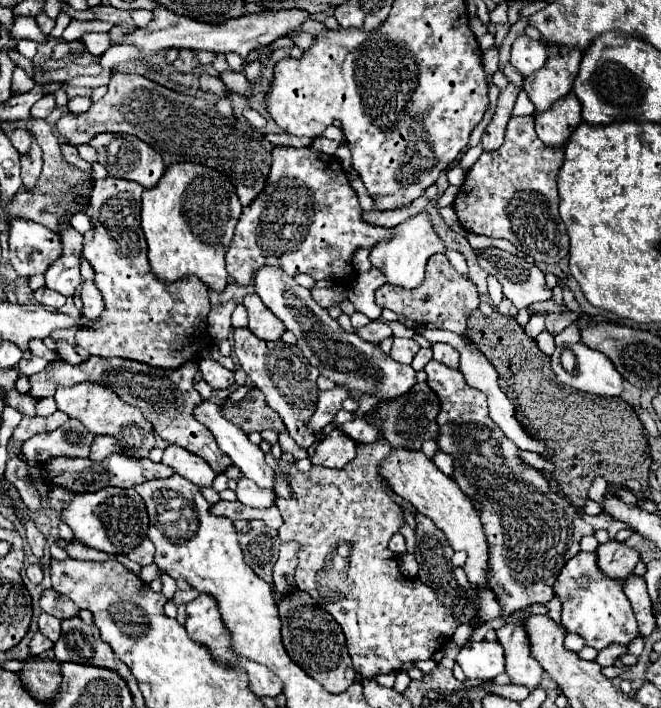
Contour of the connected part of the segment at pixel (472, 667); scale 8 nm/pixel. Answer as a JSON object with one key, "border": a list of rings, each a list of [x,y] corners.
{"border":[[[489,641],[471,643],[459,651],[457,663],[467,679],[495,679],[505,671],[503,647]]]}

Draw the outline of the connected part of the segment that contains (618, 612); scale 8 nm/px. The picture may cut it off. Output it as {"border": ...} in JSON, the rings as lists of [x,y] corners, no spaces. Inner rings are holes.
{"border":[[[581,551],[575,555],[559,573],[559,577],[579,577],[579,597],[567,597],[561,601],[563,605],[563,629],[569,633],[577,633],[585,639],[585,645],[601,651],[613,645],[629,645],[635,637],[639,637],[635,615],[629,607],[629,599],[623,593],[625,579],[611,579],[601,573],[597,565],[597,553]]]}

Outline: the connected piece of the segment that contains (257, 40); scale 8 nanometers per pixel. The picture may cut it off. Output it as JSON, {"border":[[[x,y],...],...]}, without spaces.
{"border":[[[165,7],[151,9],[153,21],[145,29],[137,29],[135,33],[125,37],[125,43],[135,45],[145,51],[159,51],[169,47],[187,47],[187,49],[205,49],[215,53],[229,53],[235,51],[241,57],[247,57],[247,53],[253,47],[269,45],[271,41],[287,35],[287,31],[295,31],[301,27],[301,23],[309,17],[307,11],[265,11],[259,15],[245,15],[245,19],[233,19],[229,23],[221,23],[221,27],[209,27],[205,23],[197,23],[193,19],[185,19],[181,15],[169,13]]]}

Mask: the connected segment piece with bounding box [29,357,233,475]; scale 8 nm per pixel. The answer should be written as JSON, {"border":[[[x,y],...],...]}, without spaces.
{"border":[[[89,357],[85,363],[73,367],[65,361],[53,361],[43,369],[41,373],[35,373],[29,377],[31,391],[29,395],[35,399],[51,397],[55,395],[55,389],[59,385],[77,385],[83,381],[95,381],[105,387],[109,387],[113,393],[117,393],[123,401],[127,401],[133,407],[139,407],[147,421],[153,423],[153,431],[165,441],[179,445],[199,457],[203,457],[211,469],[219,475],[225,469],[229,469],[233,463],[227,455],[223,455],[221,449],[217,449],[217,443],[197,419],[193,419],[193,407],[197,407],[203,399],[193,387],[193,377],[197,373],[197,361],[183,363],[177,371],[157,371],[157,367],[145,367],[141,363],[123,361],[123,359],[101,359],[101,357]]]}

